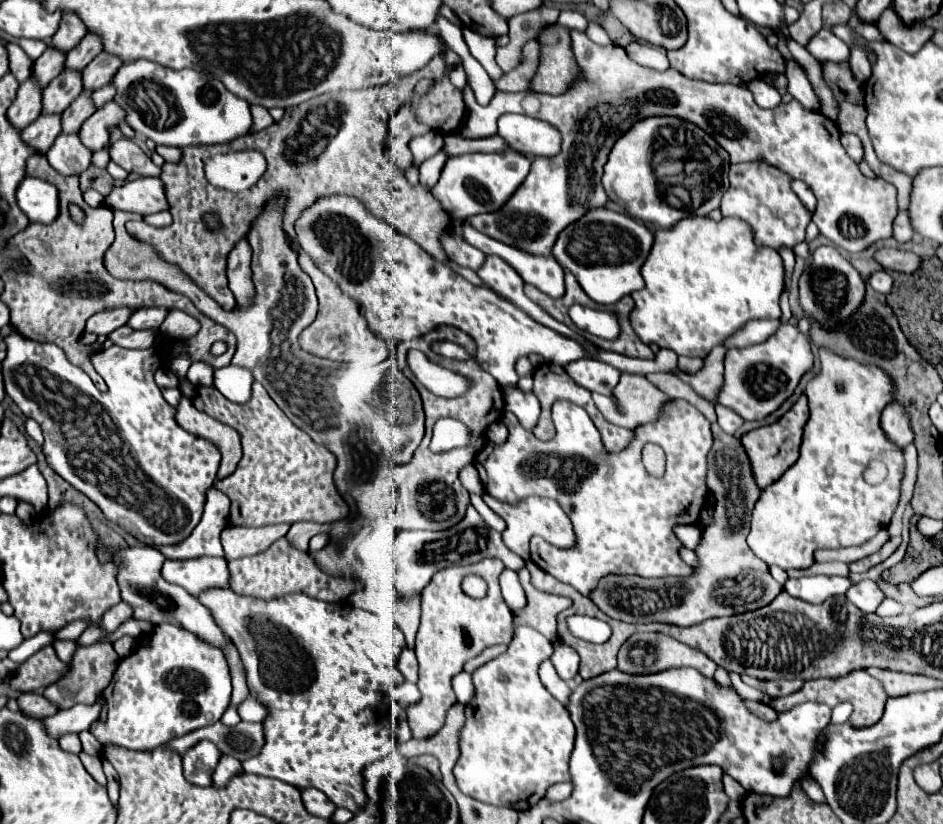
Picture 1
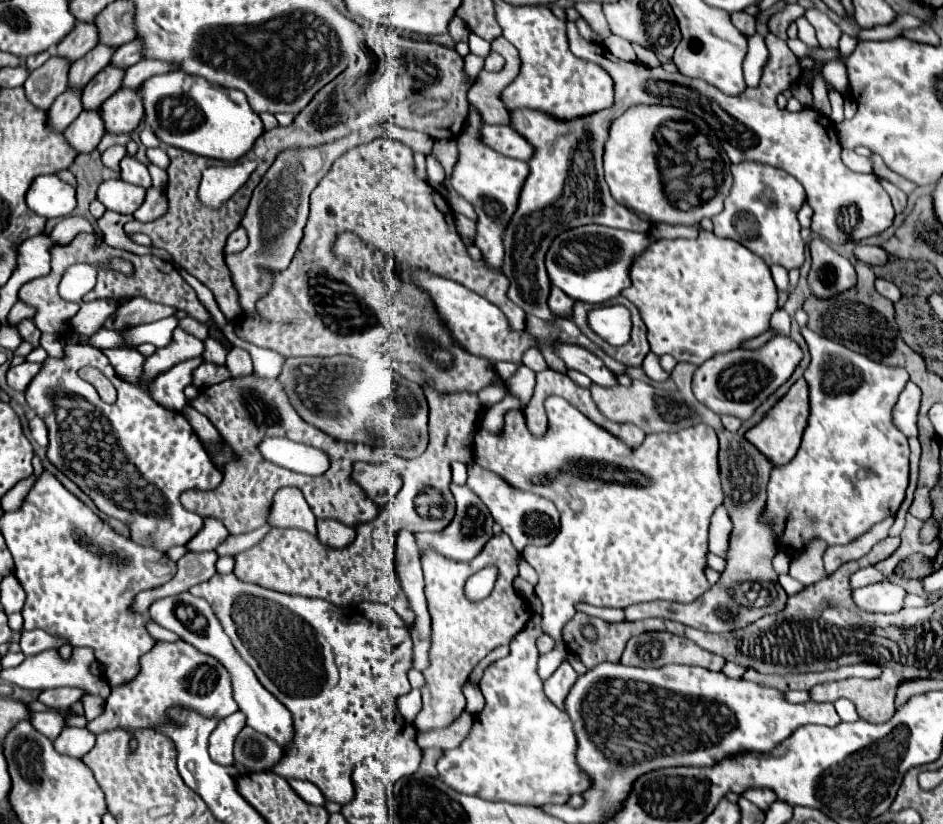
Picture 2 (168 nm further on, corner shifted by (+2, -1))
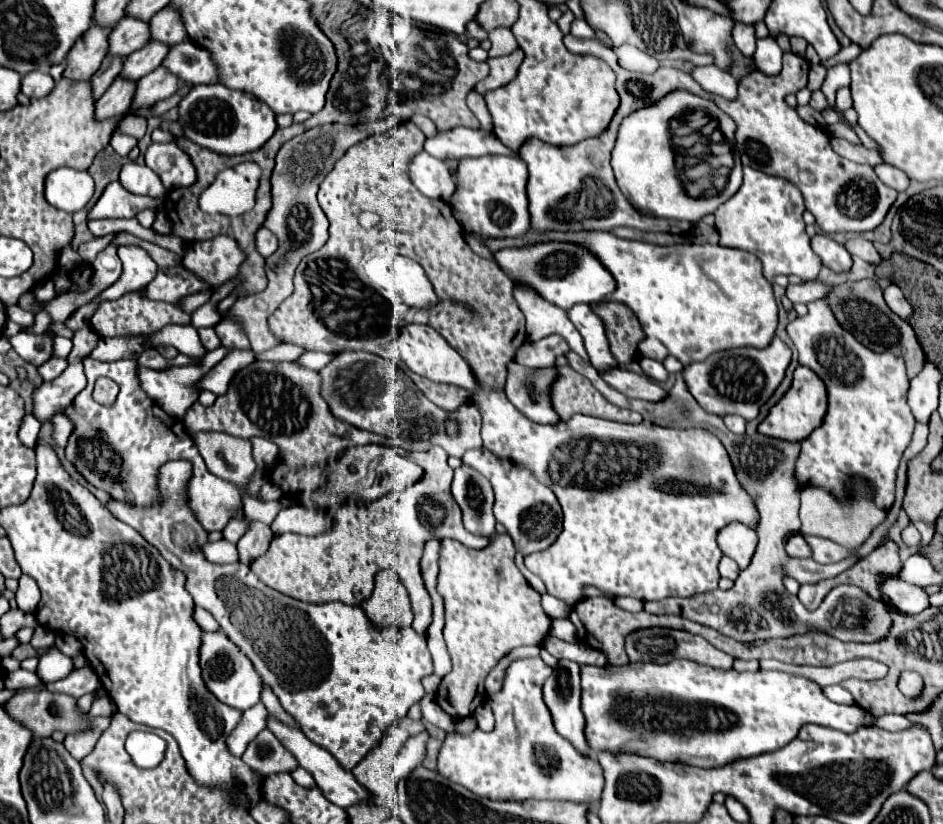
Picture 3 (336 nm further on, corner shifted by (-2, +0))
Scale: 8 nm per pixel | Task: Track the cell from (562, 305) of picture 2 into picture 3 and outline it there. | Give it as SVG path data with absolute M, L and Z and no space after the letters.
M575 305L571 309L567 309L569 319L573 321L573 325L577 327L577 331L581 333L583 341L585 341L585 349L589 353L591 363L595 365L595 369L609 369L615 367L617 361L613 359L611 351L609 351L609 343L605 337L605 329L601 319L589 309L589 305Z

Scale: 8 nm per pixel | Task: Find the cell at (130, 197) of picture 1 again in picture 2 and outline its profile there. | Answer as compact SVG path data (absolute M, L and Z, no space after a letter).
M107 180L97 190L97 200L113 212L133 214L145 198L145 190L123 180Z

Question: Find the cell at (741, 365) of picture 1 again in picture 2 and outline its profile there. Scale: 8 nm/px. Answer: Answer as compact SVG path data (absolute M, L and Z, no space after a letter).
M775 336L759 350L737 348L717 354L697 366L693 374L693 394L703 406L719 416L729 414L739 420L749 420L757 406L761 406L785 380L789 380L801 356L799 346L787 336Z

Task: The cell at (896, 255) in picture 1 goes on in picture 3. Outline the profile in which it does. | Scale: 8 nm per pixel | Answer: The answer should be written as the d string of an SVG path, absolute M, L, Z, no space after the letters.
M855 237L855 239L847 241L845 247L847 247L847 251L853 257L859 257L859 259L863 259L867 263L873 263L873 265L879 265L881 263L881 257L879 257L877 249L873 247L873 243L871 241L865 241L863 237Z

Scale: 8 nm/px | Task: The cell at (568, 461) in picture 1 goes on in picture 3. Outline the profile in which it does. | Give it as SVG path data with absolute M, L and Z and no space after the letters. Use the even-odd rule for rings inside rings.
M405 325L397 345L405 365L411 371L437 383L451 383L473 389L473 401L479 403L483 413L481 437L485 449L489 449L495 457L509 457L511 461L517 461L517 465L529 469L557 495L563 507L563 531L551 547L527 555L525 565L531 573L543 579L547 593L565 601L567 605L573 607L577 601L585 599L583 589L589 585L597 587L607 599L635 597L641 601L665 599L663 595L693 597L697 593L713 591L717 589L717 565L721 559L721 551L715 541L717 531L731 521L741 521L749 527L757 525L757 511L753 501L739 485L729 455L721 441L713 437L713 433L705 429L665 429L651 425L649 421L639 425L625 425L587 415L573 415L569 421L561 421L557 425L541 425L529 421L519 409L513 409L503 391L487 391L477 387L465 359L433 327ZM581 439L589 443L603 443L603 455L591 445L587 445L585 451L573 449L573 443ZM623 455L639 455L639 465L631 469L631 463L623 463Z

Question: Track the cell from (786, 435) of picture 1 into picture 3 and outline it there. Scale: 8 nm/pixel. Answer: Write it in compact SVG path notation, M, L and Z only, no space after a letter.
M801 365L795 369L795 379L793 379L793 385L789 387L789 391L781 397L781 401L777 405L771 407L769 415L759 425L759 433L773 437L773 439L781 439L781 441L803 441L821 425L825 411L827 411L825 385L811 369Z

